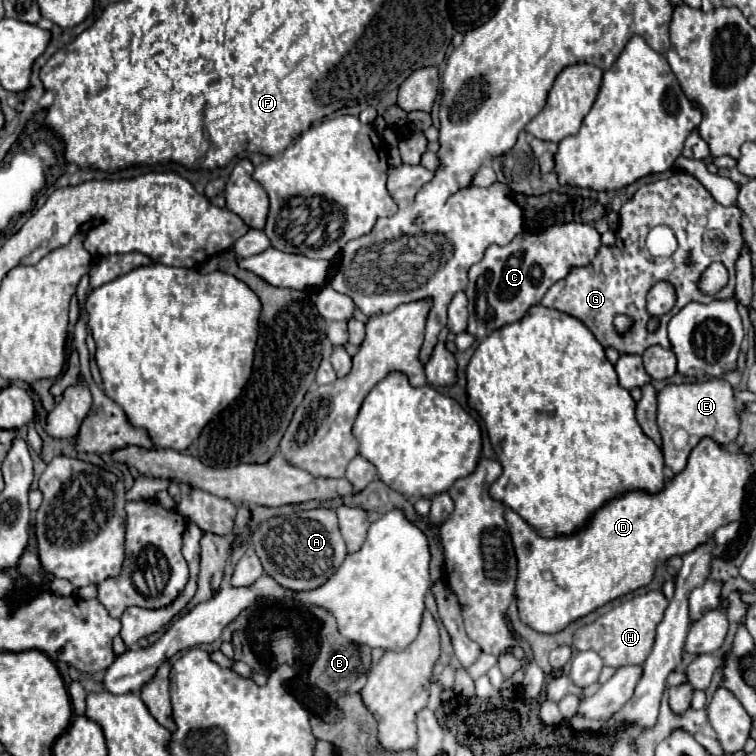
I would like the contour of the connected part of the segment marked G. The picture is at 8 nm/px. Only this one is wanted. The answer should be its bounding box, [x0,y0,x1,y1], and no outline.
[540,171,744,355]

